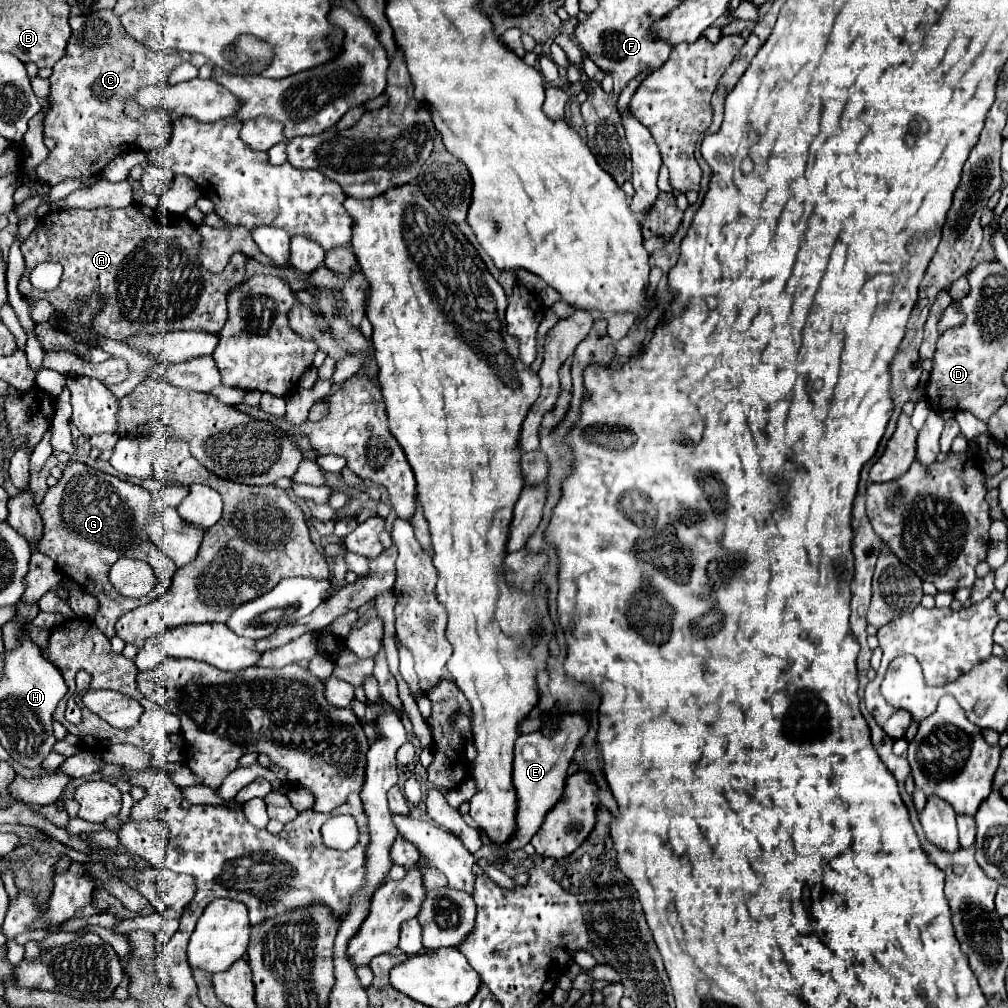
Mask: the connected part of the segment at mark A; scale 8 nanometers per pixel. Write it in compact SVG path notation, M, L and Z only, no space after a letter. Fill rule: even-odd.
M132 204L128 208L100 207L92 210L68 208L48 212L32 230L32 234L22 242L20 250L26 262L26 270L18 284L22 296L28 294L28 298L44 298L58 312L72 316L76 314L80 302L92 296L92 292L100 292L106 304L104 310L94 318L92 328L102 338L112 338L118 342L126 342L128 338L138 334L156 334L180 328L204 328L204 332L220 332L228 318L226 296L230 290L234 290L246 280L244 266L248 260L244 254L236 254L230 258L222 274L210 274L198 260L200 234L196 232L196 226L188 218L180 218L176 226L166 228L158 224L154 210L138 204ZM42 262L58 262L64 268L60 286L56 286L50 292L36 290L30 284L30 272Z

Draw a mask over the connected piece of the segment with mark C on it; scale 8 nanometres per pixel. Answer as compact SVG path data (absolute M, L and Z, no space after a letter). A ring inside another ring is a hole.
M98 10L88 16L70 18L72 36L66 46L66 54L54 64L54 72L50 76L50 98L52 108L44 118L44 136L52 136L58 144L48 154L48 158L38 166L38 178L50 186L66 180L66 178L82 178L90 174L98 174L104 166L116 158L118 154L130 150L160 150L172 138L172 114L166 108L150 110L150 114L142 114L142 118L128 118L124 112L124 104L128 98L134 98L136 92L144 86L170 86L166 72L170 76L172 68L180 64L180 56L176 52L152 52L144 44L130 38L124 28L120 30L120 18L114 10Z

